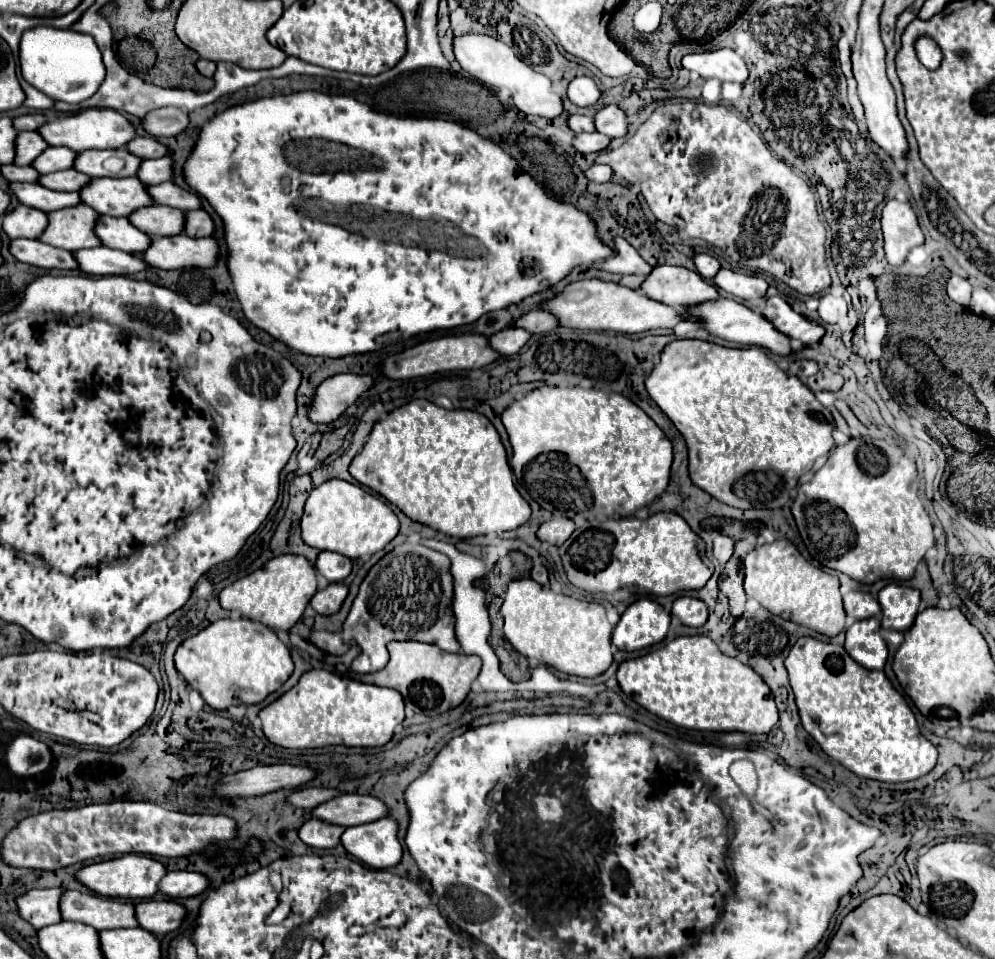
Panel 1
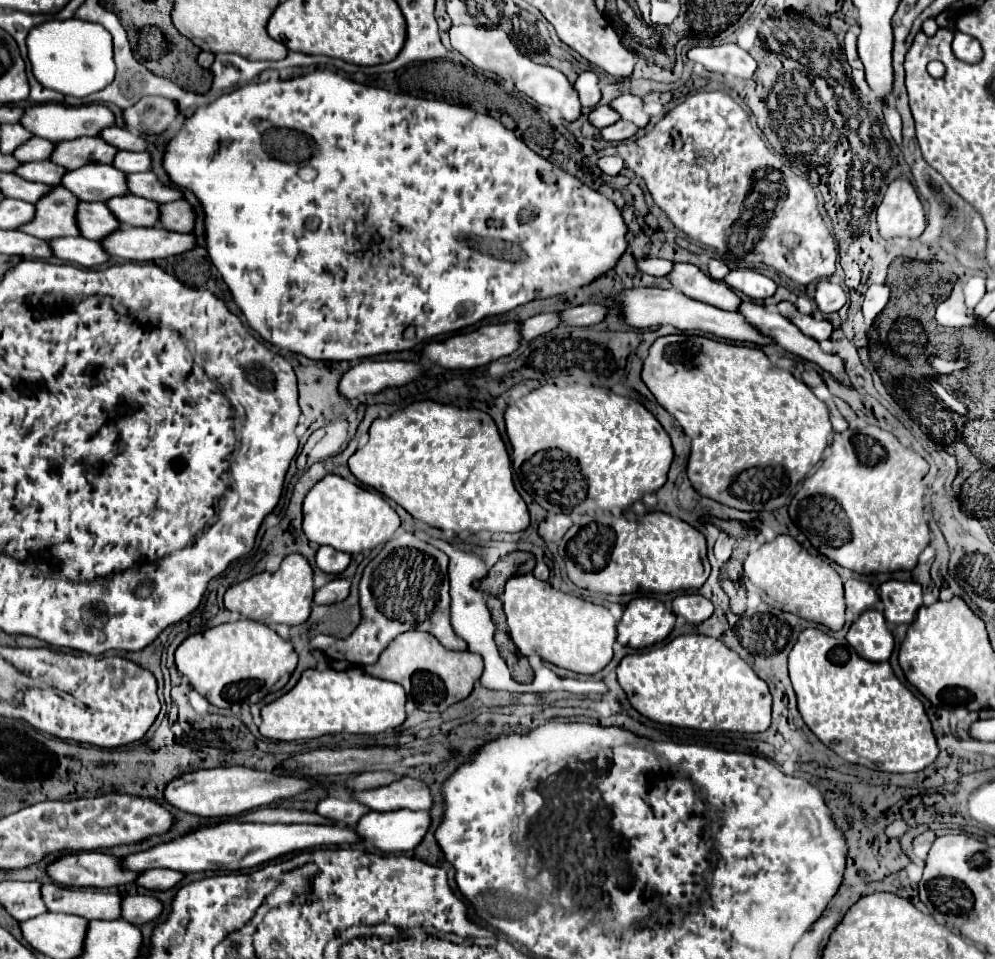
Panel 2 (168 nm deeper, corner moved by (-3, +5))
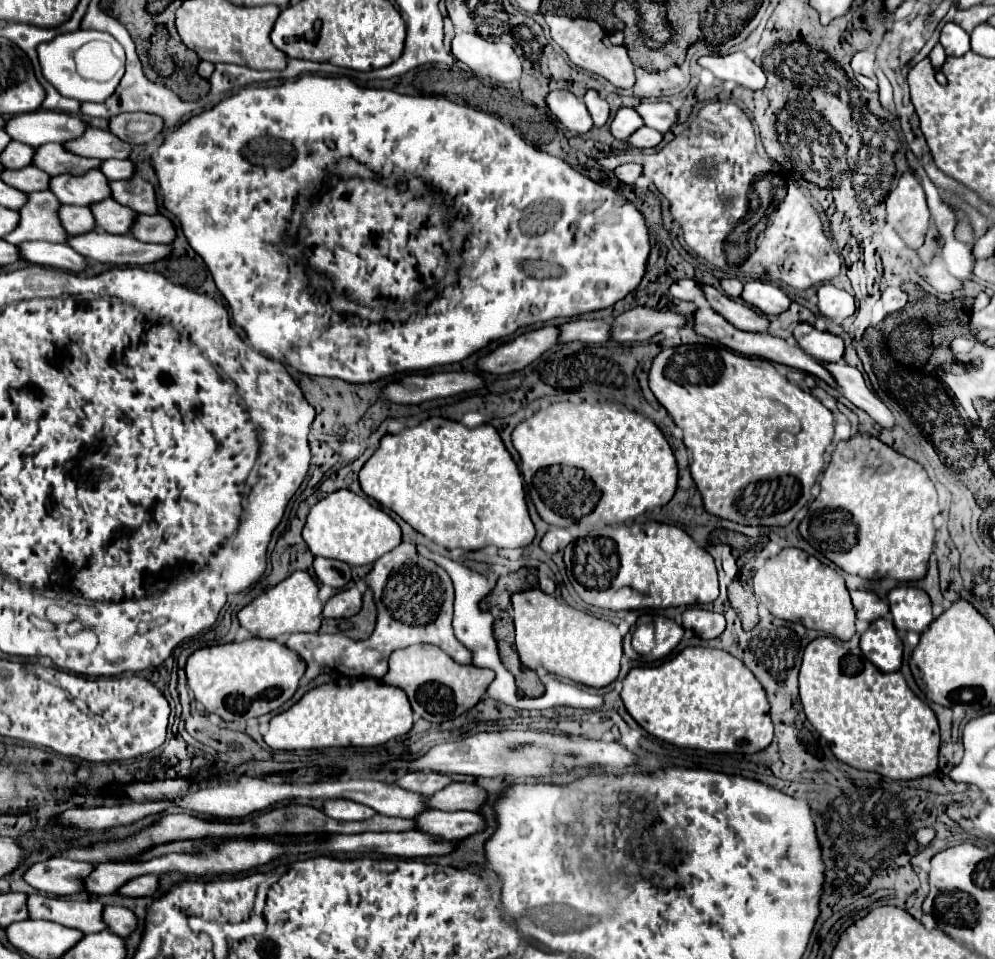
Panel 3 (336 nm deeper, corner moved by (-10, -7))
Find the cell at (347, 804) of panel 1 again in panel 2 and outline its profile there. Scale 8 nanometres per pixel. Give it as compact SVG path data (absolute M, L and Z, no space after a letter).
M403 778L375 790L355 792L353 800L367 804L371 810L377 812L399 810L399 808L429 810L433 806L433 796L429 786L417 778Z

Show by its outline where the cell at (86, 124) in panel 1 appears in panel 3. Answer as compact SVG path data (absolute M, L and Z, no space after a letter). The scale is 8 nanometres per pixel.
M34 110L14 118L8 118L6 132L12 140L24 142L28 146L42 146L48 142L66 144L70 140L80 138L86 132L88 124L78 116L70 116L64 112L46 112Z

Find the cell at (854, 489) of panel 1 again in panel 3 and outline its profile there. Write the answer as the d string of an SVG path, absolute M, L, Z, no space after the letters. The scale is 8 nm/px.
M856 434L854 438L836 444L832 460L820 482L820 494L810 504L808 514L800 522L798 530L812 548L822 552L830 562L834 562L848 574L868 580L880 580L886 576L896 580L920 580L926 574L928 558L932 554L932 518L938 512L940 508L936 488L930 482L922 464L902 456L874 436Z

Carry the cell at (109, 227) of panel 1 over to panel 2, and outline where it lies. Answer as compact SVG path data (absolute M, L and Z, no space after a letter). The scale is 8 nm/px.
M79 202L79 232L83 238L89 240L103 240L107 234L119 228L117 218L109 212L107 204L103 202Z

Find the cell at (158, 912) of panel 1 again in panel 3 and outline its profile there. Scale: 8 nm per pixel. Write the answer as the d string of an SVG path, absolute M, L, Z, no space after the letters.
M106 906L106 924L114 934L128 938L138 926L138 918L124 906Z

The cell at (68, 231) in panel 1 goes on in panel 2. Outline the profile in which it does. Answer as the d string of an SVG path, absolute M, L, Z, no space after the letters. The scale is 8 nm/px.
M55 186L51 194L39 198L39 202L35 204L35 218L19 226L19 230L43 240L79 236L79 228L75 222L77 202L79 200L63 186Z

